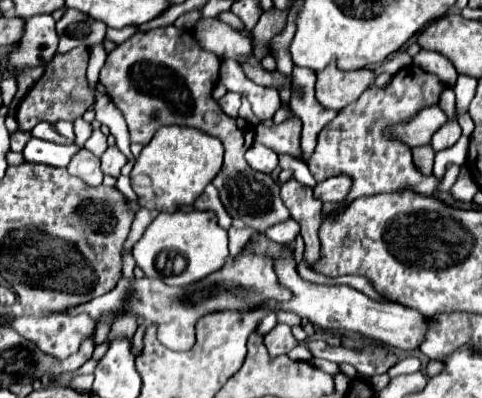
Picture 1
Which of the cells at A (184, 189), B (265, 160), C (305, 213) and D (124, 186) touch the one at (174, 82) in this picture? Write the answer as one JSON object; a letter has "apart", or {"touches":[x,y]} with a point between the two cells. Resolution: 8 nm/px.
{"A":{"touches":[200,130]},"B":{"touches":[251,166]},"C":{"touches":[284,203]},"D":"apart"}

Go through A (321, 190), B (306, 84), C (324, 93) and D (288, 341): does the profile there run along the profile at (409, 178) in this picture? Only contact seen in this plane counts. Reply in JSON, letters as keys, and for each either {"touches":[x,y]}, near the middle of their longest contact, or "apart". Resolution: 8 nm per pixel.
{"A":{"touches":[337,174]},"B":{"touches":[318,133]},"C":{"touches":[356,99]},"D":"apart"}

